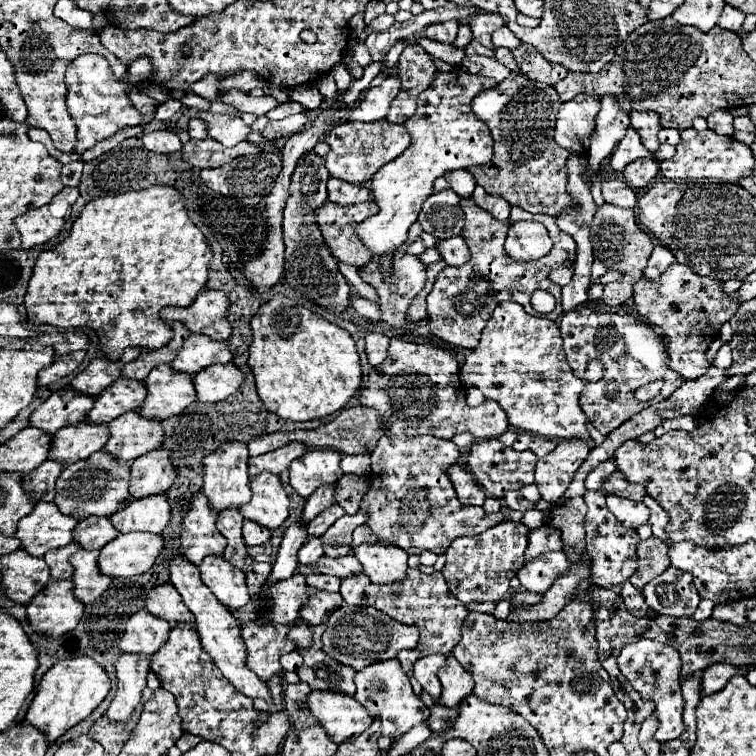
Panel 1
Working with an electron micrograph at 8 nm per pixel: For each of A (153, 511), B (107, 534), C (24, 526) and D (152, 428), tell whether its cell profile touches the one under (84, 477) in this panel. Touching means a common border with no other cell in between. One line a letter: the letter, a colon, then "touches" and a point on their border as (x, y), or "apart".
A: touches (121, 509)
B: touches (95, 516)
C: touches (64, 512)
D: touches (115, 457)

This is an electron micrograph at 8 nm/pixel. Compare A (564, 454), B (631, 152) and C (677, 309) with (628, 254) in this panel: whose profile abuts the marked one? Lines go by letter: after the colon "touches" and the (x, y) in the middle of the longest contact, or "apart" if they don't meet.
A: apart
B: apart
C: touches (633, 285)

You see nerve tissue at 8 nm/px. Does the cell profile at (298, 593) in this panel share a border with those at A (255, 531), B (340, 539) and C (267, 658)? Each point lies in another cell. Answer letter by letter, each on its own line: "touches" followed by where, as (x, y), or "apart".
A: apart
B: apart
C: touches (281, 623)

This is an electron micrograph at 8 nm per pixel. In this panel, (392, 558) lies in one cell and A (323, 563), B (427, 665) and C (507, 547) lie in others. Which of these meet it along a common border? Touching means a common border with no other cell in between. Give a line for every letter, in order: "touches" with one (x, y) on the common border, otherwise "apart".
A: touches (359, 561)
B: apart
C: apart

